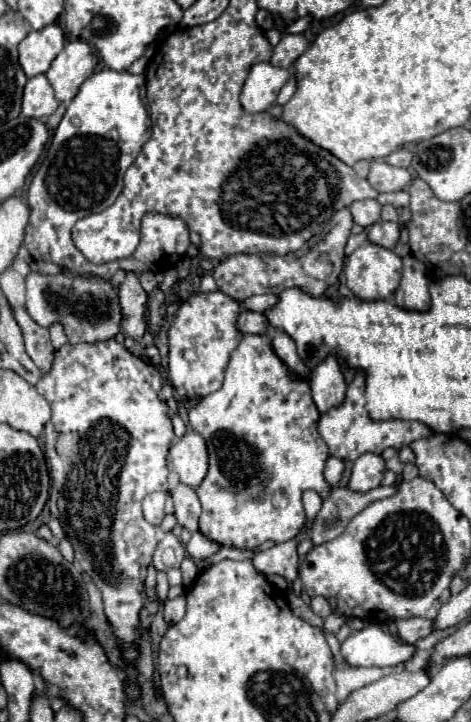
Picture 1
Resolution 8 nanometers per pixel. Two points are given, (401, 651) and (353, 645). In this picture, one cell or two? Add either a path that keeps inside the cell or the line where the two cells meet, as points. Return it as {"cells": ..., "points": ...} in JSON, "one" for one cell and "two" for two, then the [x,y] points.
{"cells":"one","points":[[377,647]]}

